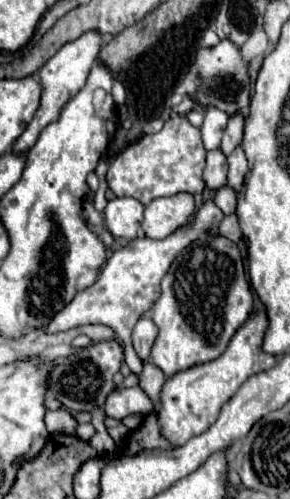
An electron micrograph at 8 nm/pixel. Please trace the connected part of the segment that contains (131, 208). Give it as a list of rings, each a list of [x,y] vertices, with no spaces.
[[[113,198],[105,206],[105,226],[113,238],[133,240],[143,222],[143,204],[135,198]]]

